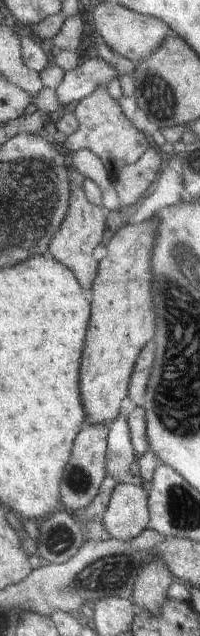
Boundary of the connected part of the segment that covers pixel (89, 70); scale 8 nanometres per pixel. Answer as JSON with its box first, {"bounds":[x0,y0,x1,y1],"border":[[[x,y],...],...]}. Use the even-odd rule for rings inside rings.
{"bounds":[57,58,123,108],"border":[[[88,58],[86,61],[66,74],[62,86],[57,91],[59,102],[65,108],[71,102],[80,102],[94,94],[98,88],[112,84],[123,74],[123,69],[114,66],[104,58]]]}

